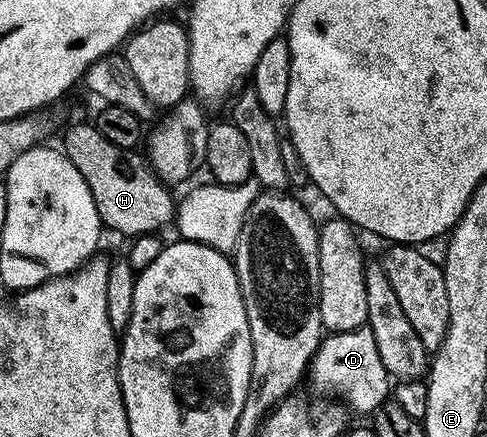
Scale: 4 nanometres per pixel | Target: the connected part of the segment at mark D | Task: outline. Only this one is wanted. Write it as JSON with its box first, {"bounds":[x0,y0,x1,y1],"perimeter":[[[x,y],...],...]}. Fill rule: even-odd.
{"bounds":[310,326,390,413],"perimeter":[[[365,326],[349,332],[333,332],[320,341],[320,348],[312,356],[310,380],[324,396],[345,400],[356,412],[375,413],[390,396],[390,375],[379,358],[378,344],[370,328]]]}

